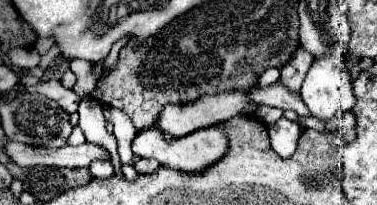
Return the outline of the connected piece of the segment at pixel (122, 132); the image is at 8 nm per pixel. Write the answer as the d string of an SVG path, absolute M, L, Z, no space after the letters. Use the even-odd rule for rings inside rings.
M103 107L103 115L115 127L113 135L117 139L117 153L121 157L121 163L131 165L135 161L133 151L131 151L131 143L135 139L135 129L133 129L131 119L125 113L121 113L119 109L113 109L113 107Z

